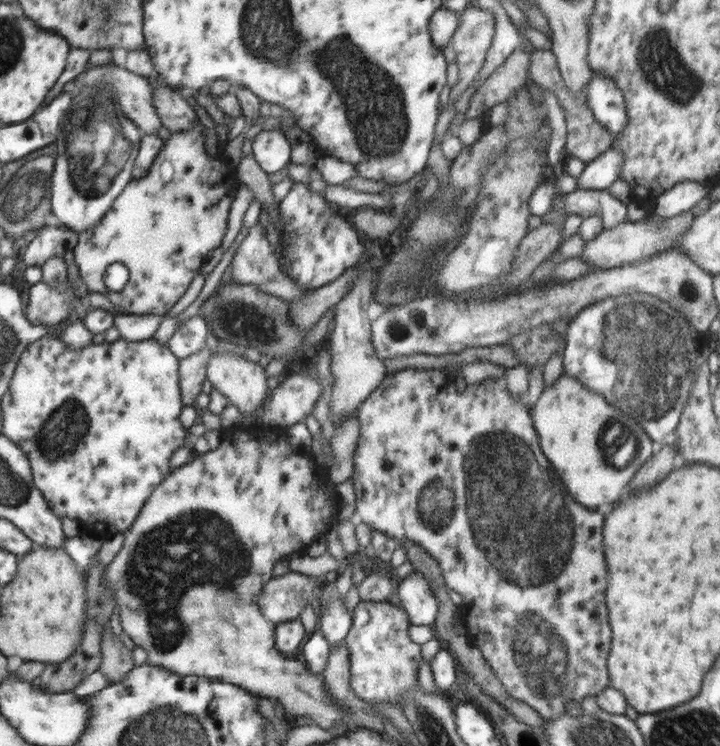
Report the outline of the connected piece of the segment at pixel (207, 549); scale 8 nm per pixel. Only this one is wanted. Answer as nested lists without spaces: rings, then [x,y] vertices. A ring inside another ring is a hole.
[[[241,434],[241,442],[237,438],[227,438],[221,442],[217,448],[195,454],[191,451],[187,462],[183,462],[179,468],[175,468],[164,481],[152,491],[148,501],[145,501],[140,509],[139,516],[132,523],[123,535],[123,546],[109,564],[105,567],[105,584],[113,590],[113,600],[117,606],[117,618],[125,634],[133,641],[134,646],[143,648],[146,652],[146,664],[153,666],[165,666],[167,670],[173,670],[173,674],[181,676],[201,676],[207,678],[217,678],[220,682],[229,682],[234,686],[241,686],[241,689],[250,693],[259,693],[262,697],[272,700],[277,708],[289,719],[294,716],[305,716],[313,720],[313,724],[327,730],[336,722],[342,722],[343,716],[348,712],[347,708],[341,708],[327,692],[324,690],[323,674],[311,672],[302,660],[289,659],[282,655],[275,647],[275,623],[263,618],[257,606],[257,594],[261,592],[261,586],[273,576],[273,566],[275,562],[283,560],[291,552],[303,552],[307,544],[311,544],[319,534],[328,532],[329,524],[333,522],[333,514],[337,510],[339,498],[334,495],[335,500],[313,500],[315,496],[315,478],[313,470],[309,466],[309,460],[295,452],[283,438],[275,438],[271,434],[271,440],[265,436],[265,448],[262,444],[257,446],[255,436]]]

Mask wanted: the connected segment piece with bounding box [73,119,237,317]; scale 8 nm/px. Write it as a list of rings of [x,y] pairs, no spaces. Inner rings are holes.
[[[196,119],[191,129],[169,132],[162,142],[145,176],[132,179],[124,186],[124,192],[116,198],[101,223],[80,233],[73,250],[88,289],[94,296],[107,297],[118,307],[120,314],[157,314],[160,317],[169,314],[169,310],[173,310],[173,306],[189,294],[189,286],[193,286],[193,278],[205,270],[209,254],[225,246],[225,234],[229,234],[229,214],[233,214],[233,202],[237,202],[236,182],[229,178],[229,174],[233,174],[233,162],[227,156],[213,154],[213,150],[209,150],[209,126],[203,126]],[[113,262],[125,264],[129,271],[123,290],[117,292],[109,292],[105,288],[105,268]]]

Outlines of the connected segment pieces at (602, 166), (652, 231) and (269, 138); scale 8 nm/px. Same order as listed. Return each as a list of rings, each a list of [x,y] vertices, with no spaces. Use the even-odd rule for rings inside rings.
[[[610,147],[599,157],[585,163],[583,171],[576,178],[579,190],[604,190],[619,177],[623,165],[621,150]]]
[[[689,211],[671,218],[660,218],[657,222],[648,220],[648,214],[644,219],[634,222],[623,220],[617,226],[603,228],[593,239],[585,241],[583,251],[578,258],[585,260],[585,264],[589,264],[593,269],[608,269],[653,257],[667,250],[667,247],[673,243],[673,239],[677,239],[679,233],[683,233],[691,221],[693,221],[693,216]]]
[[[279,129],[262,130],[251,138],[252,157],[266,174],[279,172],[292,158],[292,143]]]

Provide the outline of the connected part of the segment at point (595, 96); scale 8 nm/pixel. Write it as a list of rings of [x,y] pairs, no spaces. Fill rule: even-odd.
[[[601,74],[590,77],[585,87],[585,100],[593,116],[612,134],[625,129],[628,124],[628,110],[623,94],[615,86],[615,81]]]

